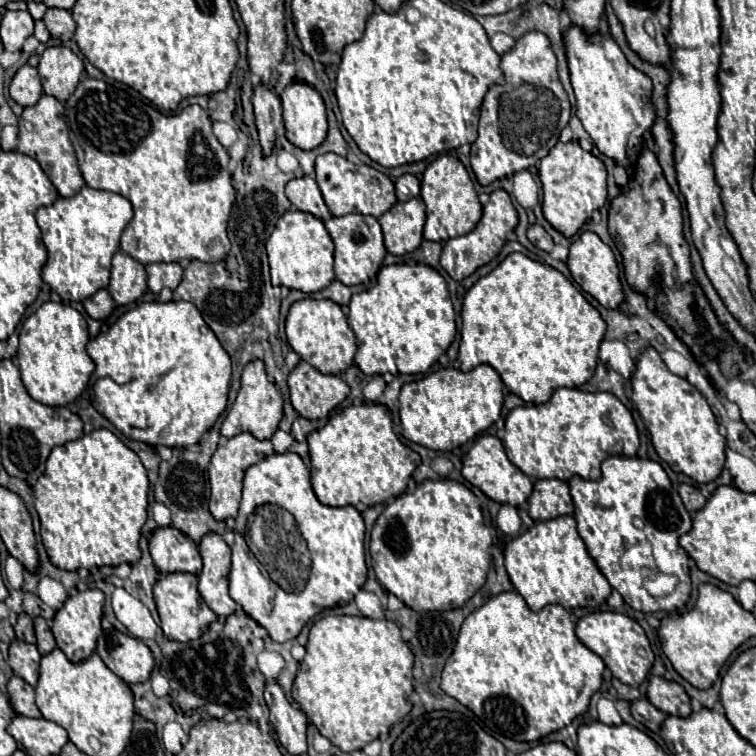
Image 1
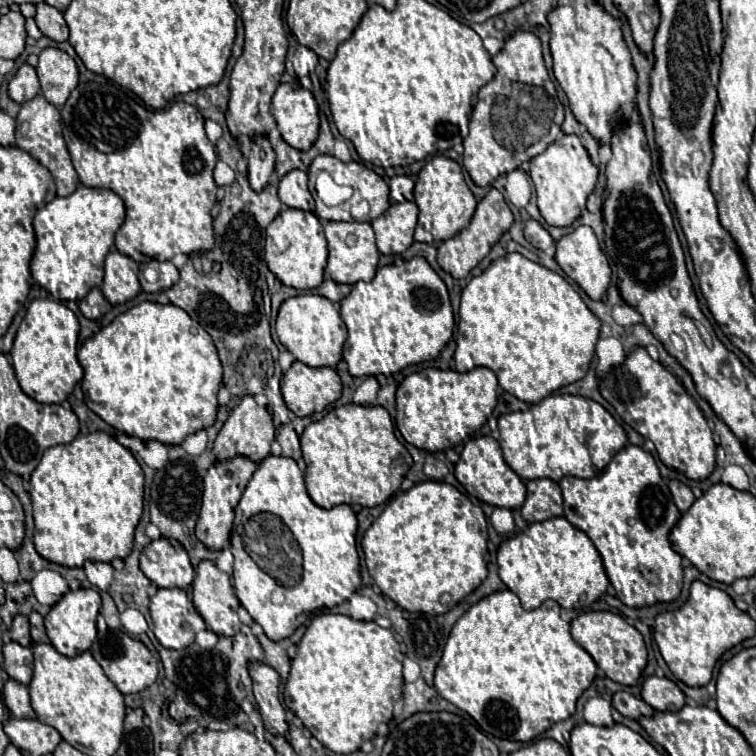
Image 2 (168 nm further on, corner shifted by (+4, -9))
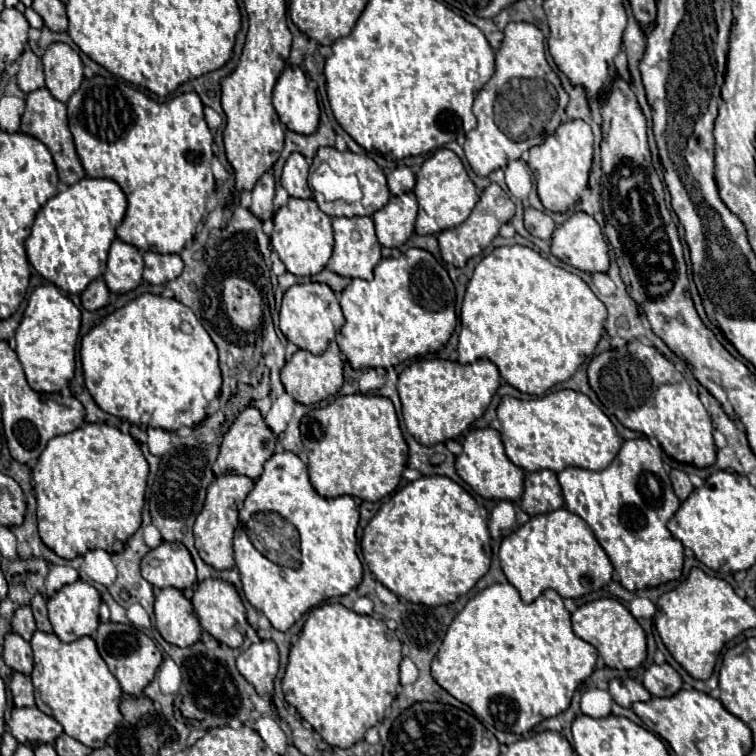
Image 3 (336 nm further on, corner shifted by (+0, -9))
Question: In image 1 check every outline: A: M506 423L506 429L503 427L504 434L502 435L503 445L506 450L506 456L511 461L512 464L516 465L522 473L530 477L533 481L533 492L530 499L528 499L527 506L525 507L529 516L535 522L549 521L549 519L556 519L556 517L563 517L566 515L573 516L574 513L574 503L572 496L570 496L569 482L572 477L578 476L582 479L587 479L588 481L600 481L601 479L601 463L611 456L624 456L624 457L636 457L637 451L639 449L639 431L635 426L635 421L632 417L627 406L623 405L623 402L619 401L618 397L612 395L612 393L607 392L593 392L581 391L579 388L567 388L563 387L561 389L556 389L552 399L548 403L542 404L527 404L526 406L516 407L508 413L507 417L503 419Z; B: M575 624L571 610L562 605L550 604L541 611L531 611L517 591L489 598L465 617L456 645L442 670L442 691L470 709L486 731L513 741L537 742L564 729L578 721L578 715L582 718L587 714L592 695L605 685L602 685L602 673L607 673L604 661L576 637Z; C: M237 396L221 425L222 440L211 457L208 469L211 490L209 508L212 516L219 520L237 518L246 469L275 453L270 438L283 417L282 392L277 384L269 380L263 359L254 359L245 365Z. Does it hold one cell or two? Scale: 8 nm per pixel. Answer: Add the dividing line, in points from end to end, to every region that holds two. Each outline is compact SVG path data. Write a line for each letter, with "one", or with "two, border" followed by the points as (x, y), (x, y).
A: two, border (533, 482), (540, 478), (559, 478), (568, 482)
B: one
C: two, border (222, 439), (243, 431), (251, 432), (260, 438), (269, 439)

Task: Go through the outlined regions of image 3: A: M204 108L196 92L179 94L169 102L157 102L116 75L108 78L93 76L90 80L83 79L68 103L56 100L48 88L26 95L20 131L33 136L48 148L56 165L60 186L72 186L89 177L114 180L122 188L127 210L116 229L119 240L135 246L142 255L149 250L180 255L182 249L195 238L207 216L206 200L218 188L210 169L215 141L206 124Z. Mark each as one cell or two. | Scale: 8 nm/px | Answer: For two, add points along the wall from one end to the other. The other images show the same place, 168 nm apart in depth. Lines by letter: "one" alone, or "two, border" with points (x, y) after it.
A: two, border (66, 103), (67, 124), (73, 139), (74, 149), (87, 176)

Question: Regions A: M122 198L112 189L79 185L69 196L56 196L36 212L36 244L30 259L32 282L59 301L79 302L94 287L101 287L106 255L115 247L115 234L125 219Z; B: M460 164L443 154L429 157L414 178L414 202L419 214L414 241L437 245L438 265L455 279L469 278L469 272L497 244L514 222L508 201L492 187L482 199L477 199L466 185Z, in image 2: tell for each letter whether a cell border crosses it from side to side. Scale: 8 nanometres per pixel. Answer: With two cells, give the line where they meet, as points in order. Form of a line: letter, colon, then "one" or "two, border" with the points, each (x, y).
A: one
B: two, border (478, 200), (467, 226), (451, 237), (443, 239), (438, 245)

